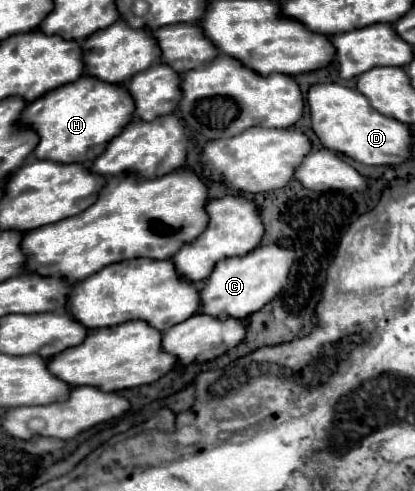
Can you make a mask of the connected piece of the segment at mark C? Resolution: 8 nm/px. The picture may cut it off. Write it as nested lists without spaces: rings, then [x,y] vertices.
[[[284,242],[282,246],[276,244],[258,246],[256,250],[248,252],[242,258],[220,260],[200,290],[200,312],[220,320],[248,318],[250,314],[264,308],[286,286],[292,258],[294,258],[292,244]]]

